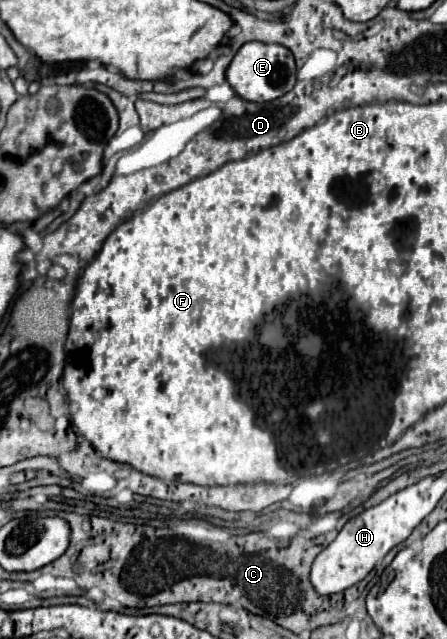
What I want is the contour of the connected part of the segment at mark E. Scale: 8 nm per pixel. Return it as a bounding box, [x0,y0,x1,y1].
[226,42,296,102]

